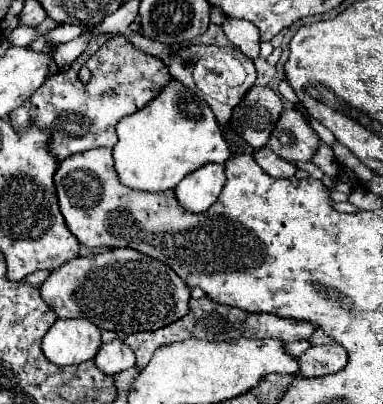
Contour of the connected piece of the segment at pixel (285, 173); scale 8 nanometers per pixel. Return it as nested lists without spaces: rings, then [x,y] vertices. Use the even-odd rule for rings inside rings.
[[[268,146],[256,150],[256,152],[254,152],[254,160],[256,160],[256,162],[260,164],[260,168],[262,168],[266,174],[270,174],[272,178],[292,178],[292,176],[296,174],[296,170],[298,170],[294,164],[278,158]]]

